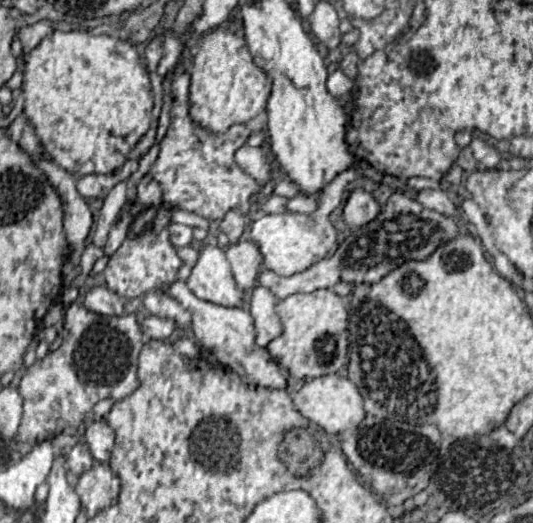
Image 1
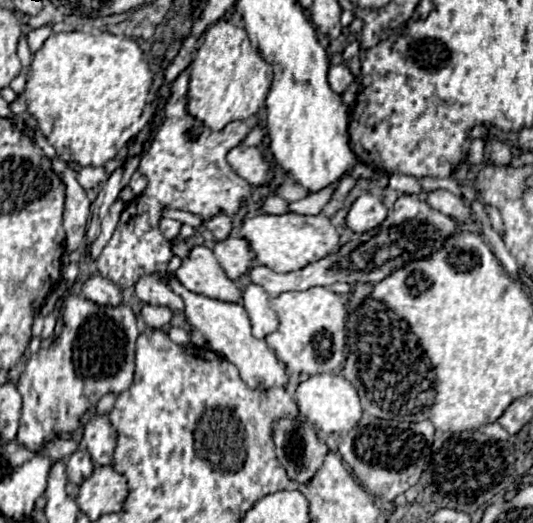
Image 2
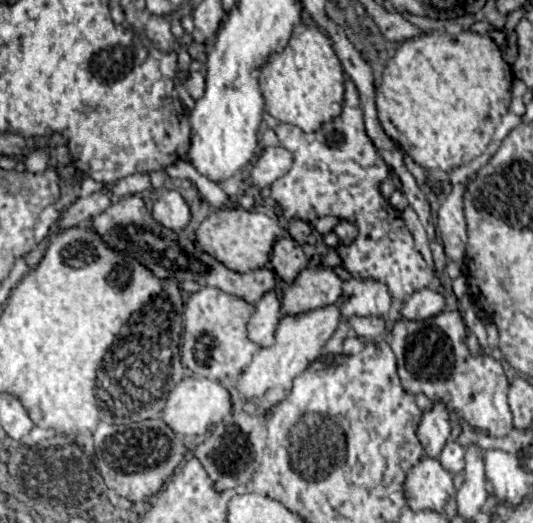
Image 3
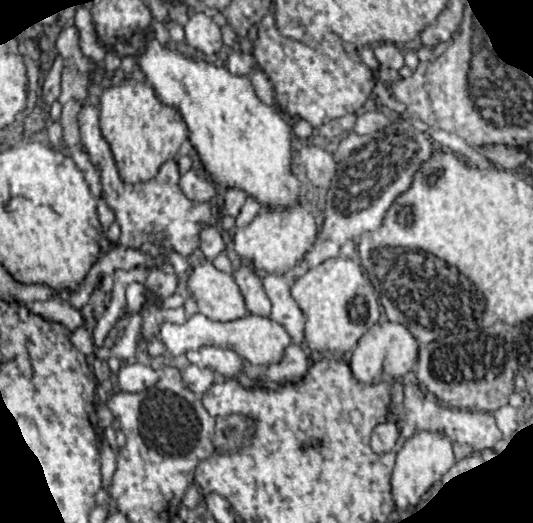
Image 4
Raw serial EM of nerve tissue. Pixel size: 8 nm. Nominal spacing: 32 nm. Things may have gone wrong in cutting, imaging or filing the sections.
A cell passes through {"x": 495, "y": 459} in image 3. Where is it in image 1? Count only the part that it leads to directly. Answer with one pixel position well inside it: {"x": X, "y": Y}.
{"x": 15, "y": 487}

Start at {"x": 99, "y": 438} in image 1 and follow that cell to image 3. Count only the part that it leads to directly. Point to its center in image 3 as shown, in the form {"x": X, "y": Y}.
{"x": 433, "y": 433}

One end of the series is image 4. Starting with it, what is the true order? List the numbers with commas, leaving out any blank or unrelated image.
4, 1, 2, 3

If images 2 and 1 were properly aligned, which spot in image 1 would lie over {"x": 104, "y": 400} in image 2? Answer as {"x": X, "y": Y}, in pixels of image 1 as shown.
{"x": 105, "y": 402}

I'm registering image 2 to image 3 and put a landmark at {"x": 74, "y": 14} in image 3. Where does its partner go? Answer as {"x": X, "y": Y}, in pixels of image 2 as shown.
{"x": 469, "y": 4}

